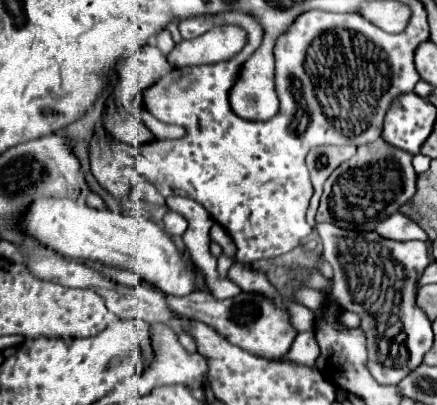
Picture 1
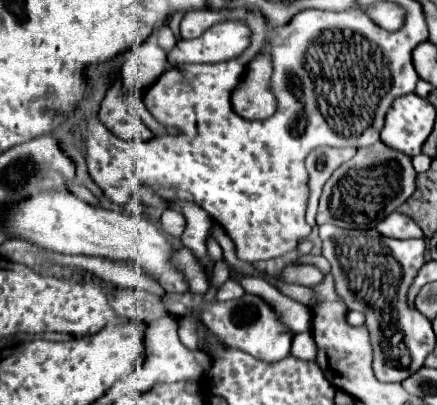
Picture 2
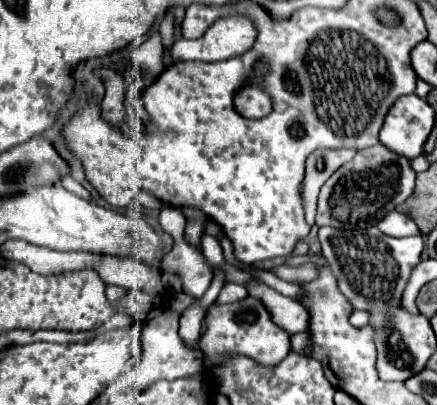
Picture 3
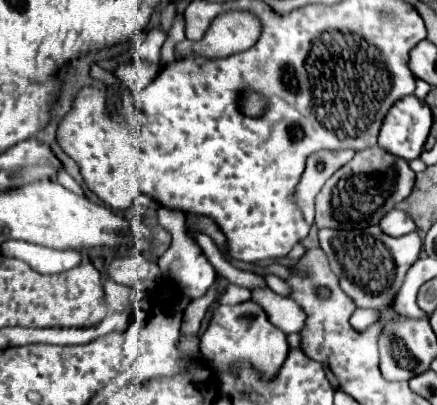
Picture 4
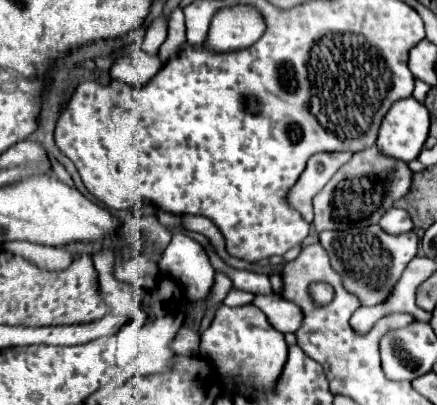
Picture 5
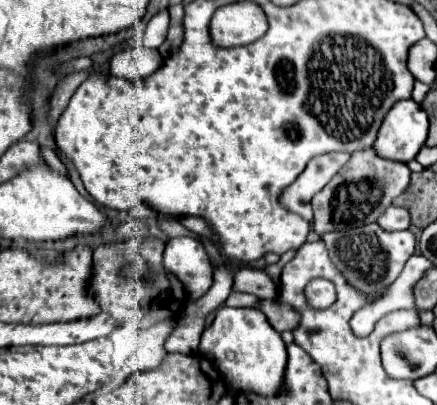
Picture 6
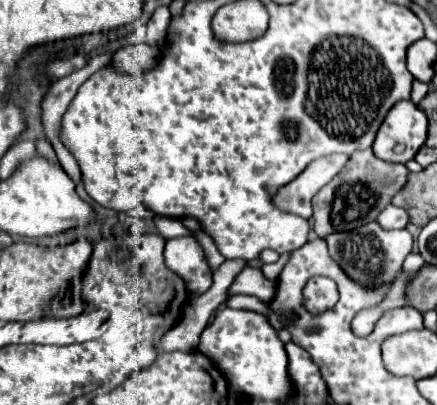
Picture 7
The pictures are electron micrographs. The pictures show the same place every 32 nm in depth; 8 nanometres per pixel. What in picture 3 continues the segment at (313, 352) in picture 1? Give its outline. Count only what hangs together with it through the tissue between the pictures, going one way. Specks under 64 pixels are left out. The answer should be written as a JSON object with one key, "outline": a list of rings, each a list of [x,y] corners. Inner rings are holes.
{"outline":[[[294,334],[292,336],[292,350],[302,354],[302,356],[310,356],[310,336],[304,334]]]}

